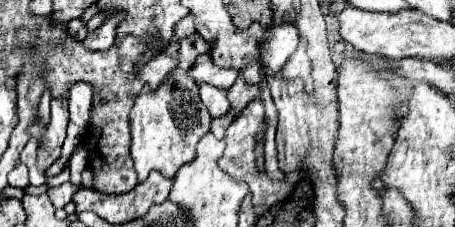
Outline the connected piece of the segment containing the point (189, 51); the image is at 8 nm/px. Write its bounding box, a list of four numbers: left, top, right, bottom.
[130,35,212,183]

